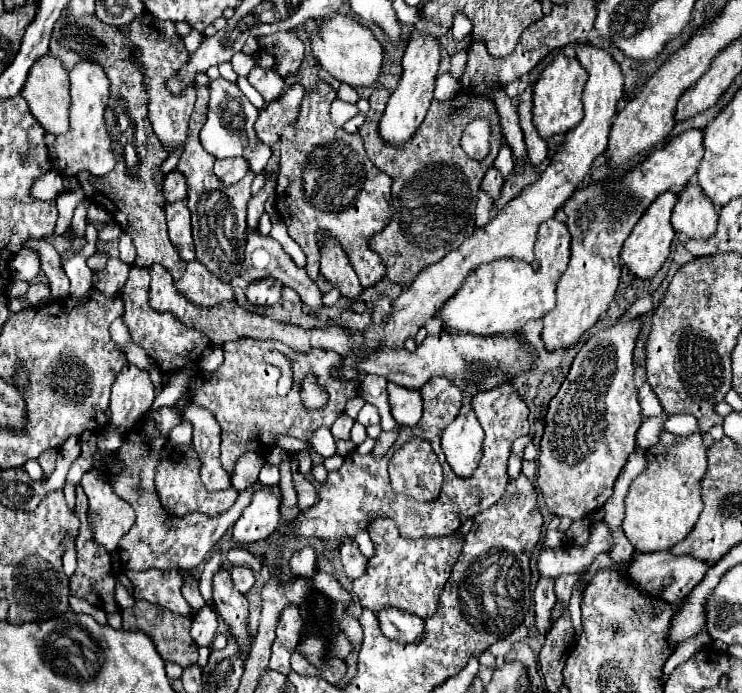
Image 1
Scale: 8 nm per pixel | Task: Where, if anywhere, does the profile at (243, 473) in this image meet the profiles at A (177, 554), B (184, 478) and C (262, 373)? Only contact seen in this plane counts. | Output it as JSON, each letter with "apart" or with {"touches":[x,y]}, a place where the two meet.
{"A":{"touches":[249,486]},"B":{"touches":[235,489]},"C":{"touches":[244,454]}}

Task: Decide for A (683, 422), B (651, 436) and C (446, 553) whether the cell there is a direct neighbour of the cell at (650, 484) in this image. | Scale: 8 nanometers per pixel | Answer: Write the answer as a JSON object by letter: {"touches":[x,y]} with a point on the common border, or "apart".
{"A":{"touches":[682,435]},"B":{"touches":[657,440]},"C":"apart"}

